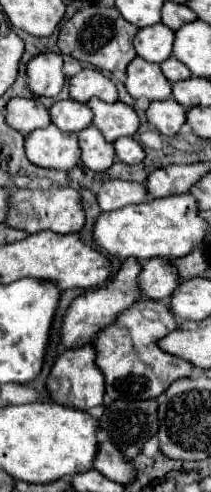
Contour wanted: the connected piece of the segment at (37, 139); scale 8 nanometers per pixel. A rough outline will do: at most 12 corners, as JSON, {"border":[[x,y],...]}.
{"border":[[55,125],[27,135],[37,167],[69,171],[81,161],[77,133]]}

